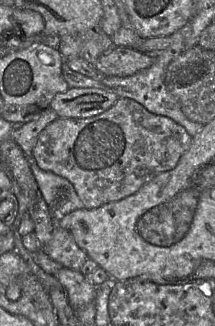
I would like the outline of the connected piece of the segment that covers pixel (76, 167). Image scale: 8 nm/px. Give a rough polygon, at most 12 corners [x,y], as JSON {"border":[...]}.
{"border":[[119,98],[57,118],[32,160],[84,208],[134,194],[191,142]]}

